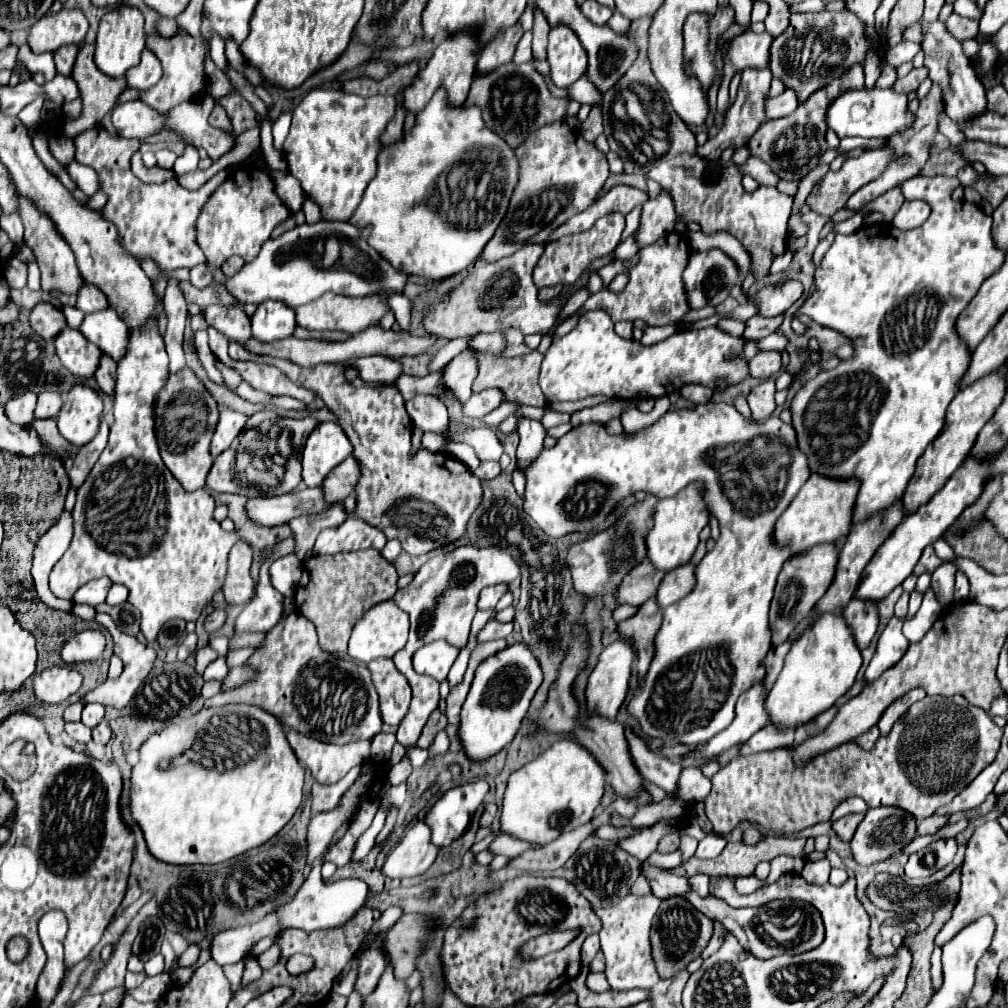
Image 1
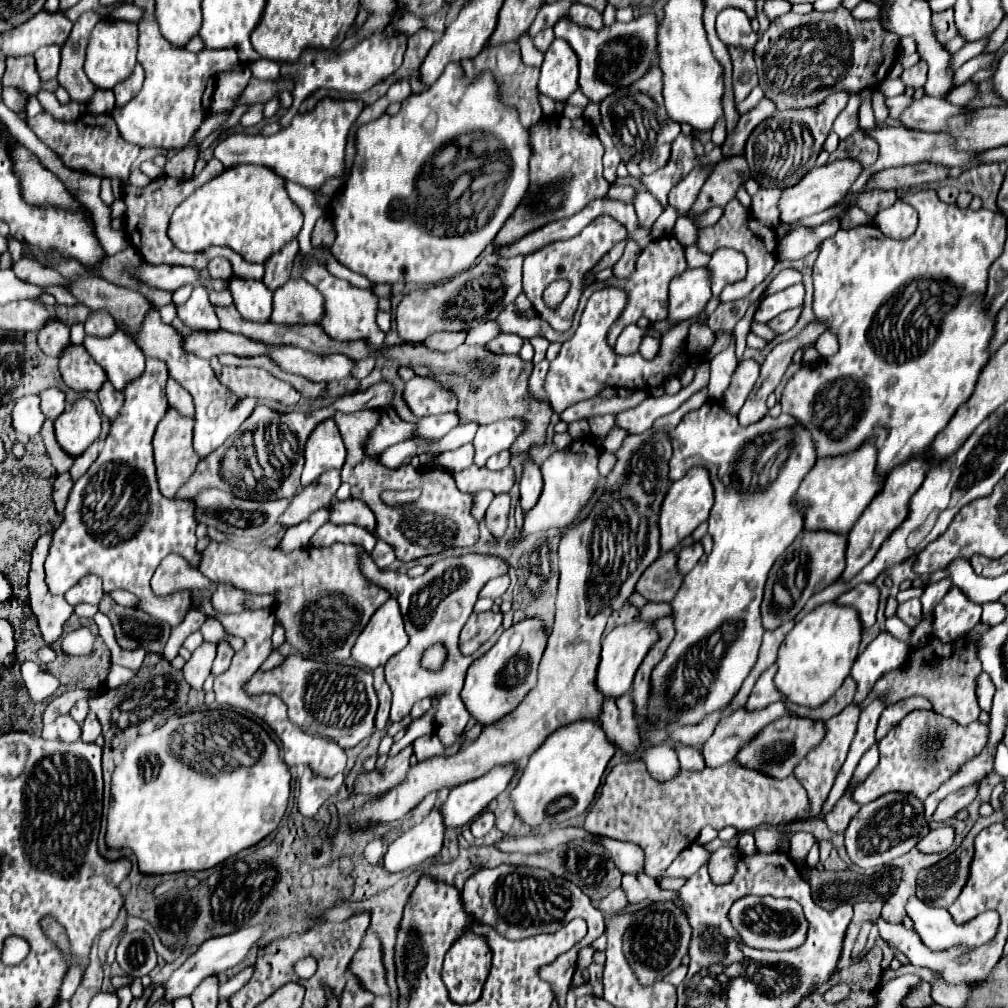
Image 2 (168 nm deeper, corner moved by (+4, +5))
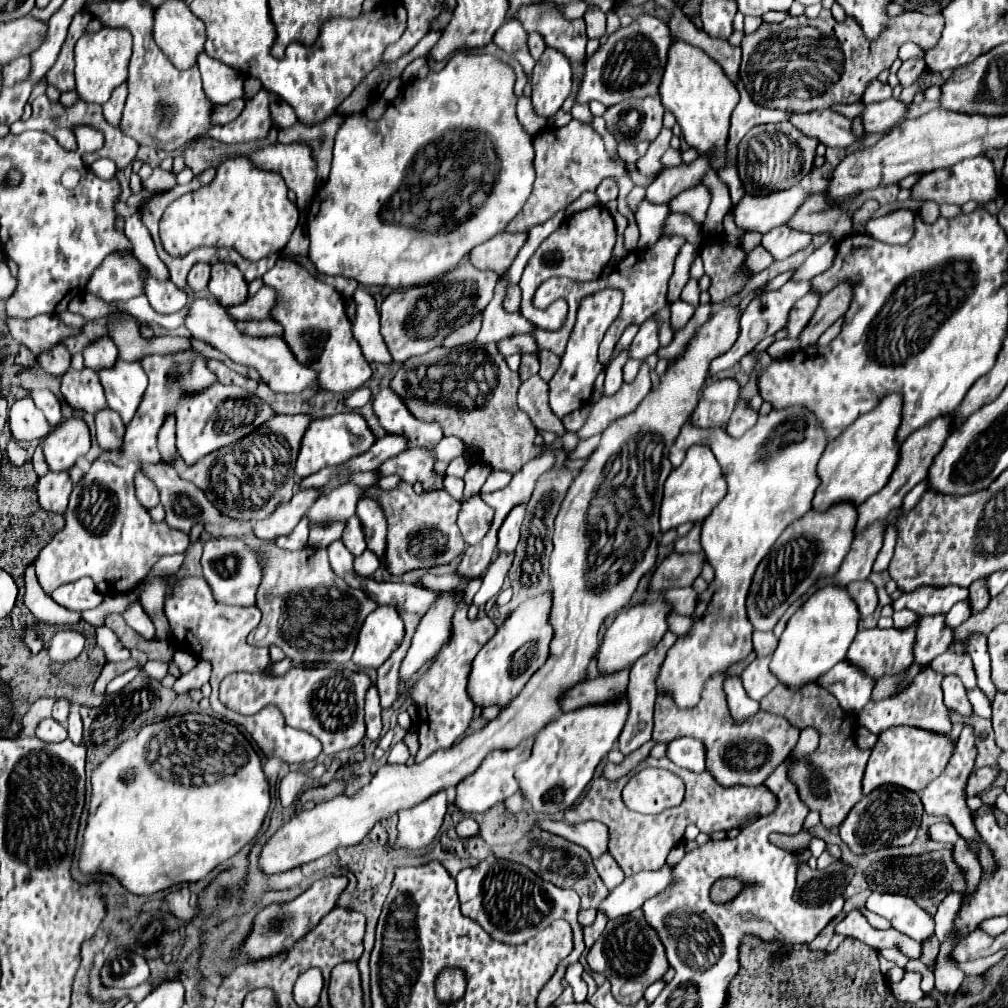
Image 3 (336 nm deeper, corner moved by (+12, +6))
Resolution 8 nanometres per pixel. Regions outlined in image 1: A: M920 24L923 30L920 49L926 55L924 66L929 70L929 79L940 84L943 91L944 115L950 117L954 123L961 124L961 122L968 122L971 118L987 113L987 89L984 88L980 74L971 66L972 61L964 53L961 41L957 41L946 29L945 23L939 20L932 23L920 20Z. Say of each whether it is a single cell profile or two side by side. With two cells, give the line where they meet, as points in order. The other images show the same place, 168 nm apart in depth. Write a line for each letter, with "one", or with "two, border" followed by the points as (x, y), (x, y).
A: one

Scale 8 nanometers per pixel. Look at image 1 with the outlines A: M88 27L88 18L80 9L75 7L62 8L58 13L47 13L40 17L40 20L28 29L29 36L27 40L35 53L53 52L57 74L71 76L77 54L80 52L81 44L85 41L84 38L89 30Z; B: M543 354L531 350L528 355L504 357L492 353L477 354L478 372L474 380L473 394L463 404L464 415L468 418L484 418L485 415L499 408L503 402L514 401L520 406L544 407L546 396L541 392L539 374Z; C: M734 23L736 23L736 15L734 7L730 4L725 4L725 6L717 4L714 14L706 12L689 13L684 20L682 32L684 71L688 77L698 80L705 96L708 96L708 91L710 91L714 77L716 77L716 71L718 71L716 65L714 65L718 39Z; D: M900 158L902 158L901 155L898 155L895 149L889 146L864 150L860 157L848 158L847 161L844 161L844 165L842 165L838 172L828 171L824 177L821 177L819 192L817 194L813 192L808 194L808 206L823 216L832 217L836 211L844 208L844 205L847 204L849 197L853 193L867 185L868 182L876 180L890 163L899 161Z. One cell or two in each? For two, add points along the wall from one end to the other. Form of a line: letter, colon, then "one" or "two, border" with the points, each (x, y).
A: two, border (80, 44), (64, 44), (53, 52)
B: two, border (473, 393), (486, 388), (497, 387), (503, 393), (505, 401)
C: one
D: one

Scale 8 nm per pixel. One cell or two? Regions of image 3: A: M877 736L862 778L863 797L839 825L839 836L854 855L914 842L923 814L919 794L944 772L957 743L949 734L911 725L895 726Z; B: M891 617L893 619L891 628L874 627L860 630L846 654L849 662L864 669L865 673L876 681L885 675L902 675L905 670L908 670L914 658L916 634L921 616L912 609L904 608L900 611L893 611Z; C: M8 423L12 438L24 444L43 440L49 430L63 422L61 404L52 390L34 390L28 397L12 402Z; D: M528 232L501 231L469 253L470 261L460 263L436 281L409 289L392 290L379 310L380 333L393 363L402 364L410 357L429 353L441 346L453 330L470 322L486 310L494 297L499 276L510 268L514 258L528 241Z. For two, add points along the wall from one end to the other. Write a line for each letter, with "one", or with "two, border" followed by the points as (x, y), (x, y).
A: two, border (918, 794), (906, 786), (888, 782), (877, 786), (863, 796)
B: two, border (918, 615), (907, 626), (893, 626)
C: two, border (31, 395), (33, 403), (53, 427)
D: two, border (471, 263), (482, 270), (493, 270), (499, 275)

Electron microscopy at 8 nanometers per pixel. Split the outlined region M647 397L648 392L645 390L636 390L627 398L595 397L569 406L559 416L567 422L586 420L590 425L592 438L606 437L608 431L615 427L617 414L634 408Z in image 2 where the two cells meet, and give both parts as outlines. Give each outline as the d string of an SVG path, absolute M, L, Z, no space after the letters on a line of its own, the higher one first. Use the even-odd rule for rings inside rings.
M636 390L627 398L601 398L595 397L590 400L578 402L564 412L560 413L560 418L564 421L590 420L595 416L617 415L628 411L643 402L648 397L648 392L645 390Z
M616 415L595 416L587 420L590 425L592 438L606 437L608 431L615 427Z

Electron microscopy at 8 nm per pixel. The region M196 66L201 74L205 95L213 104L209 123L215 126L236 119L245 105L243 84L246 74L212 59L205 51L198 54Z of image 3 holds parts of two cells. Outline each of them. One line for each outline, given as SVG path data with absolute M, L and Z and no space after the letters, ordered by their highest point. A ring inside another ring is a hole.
M202 51L198 54L197 64L205 95L211 99L212 104L223 104L237 98L245 98L243 84L245 73L233 67L212 59Z
M237 98L223 104L213 104L209 112L209 123L215 126L233 121L243 111L244 105L245 98Z

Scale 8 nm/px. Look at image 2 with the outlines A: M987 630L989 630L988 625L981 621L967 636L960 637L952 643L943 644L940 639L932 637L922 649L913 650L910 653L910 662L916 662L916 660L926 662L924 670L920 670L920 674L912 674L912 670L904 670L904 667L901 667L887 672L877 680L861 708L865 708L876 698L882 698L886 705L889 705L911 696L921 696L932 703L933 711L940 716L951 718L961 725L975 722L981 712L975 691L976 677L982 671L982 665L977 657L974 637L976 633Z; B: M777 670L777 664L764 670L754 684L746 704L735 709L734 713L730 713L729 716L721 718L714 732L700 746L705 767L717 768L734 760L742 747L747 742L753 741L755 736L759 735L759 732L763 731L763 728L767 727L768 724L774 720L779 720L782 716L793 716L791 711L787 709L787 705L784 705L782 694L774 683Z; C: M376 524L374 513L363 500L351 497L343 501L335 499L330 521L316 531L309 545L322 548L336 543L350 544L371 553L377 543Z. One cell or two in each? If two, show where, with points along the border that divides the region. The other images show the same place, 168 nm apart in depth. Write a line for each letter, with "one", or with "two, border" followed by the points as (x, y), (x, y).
A: one
B: two, border (782, 701), (776, 700), (765, 707), (755, 709), (748, 709), (744, 706)
C: two, border (330, 521), (356, 523), (365, 526), (374, 535)

